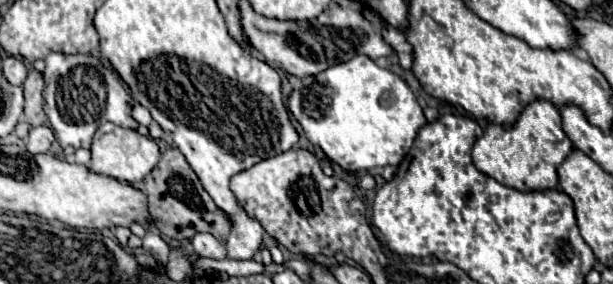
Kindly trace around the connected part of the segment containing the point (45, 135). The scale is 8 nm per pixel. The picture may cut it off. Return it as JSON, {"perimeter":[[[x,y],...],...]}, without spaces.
{"perimeter":[[[46,125],[32,127],[30,135],[28,135],[28,141],[26,141],[26,149],[34,155],[36,153],[48,153],[52,141],[54,141],[54,133],[52,133],[50,127],[46,127]]]}

